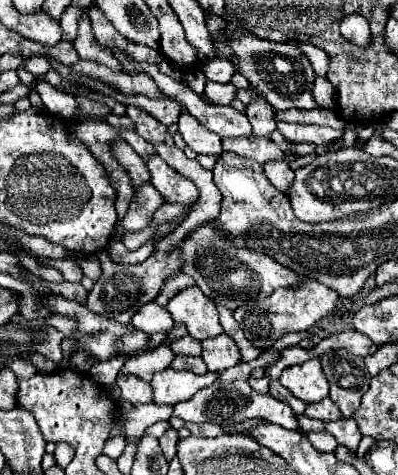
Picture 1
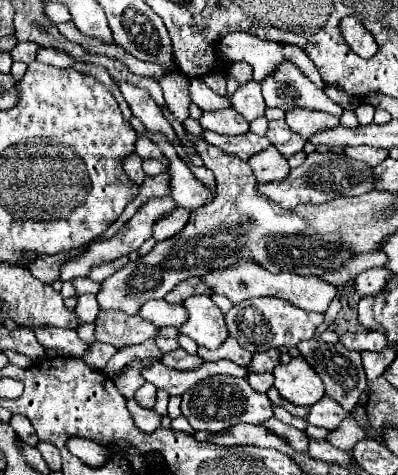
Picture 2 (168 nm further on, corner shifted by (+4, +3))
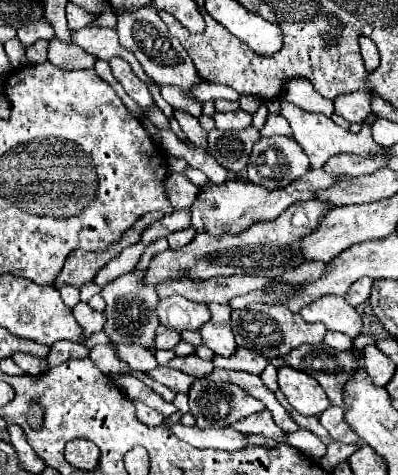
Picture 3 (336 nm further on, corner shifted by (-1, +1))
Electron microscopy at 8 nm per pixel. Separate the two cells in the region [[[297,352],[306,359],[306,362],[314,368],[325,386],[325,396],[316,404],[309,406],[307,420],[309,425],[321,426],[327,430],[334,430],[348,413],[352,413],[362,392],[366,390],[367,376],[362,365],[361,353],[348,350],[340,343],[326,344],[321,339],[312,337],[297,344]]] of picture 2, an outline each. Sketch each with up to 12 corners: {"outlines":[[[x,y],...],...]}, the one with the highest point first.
{"outlines":[[[312,337],[297,352],[325,395],[352,413],[367,376],[361,353]],[[325,395],[309,406],[309,425],[334,430],[347,410]]]}

